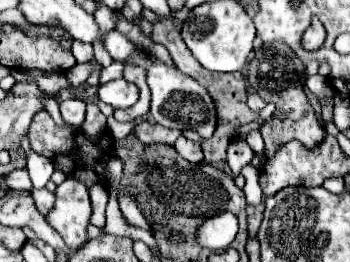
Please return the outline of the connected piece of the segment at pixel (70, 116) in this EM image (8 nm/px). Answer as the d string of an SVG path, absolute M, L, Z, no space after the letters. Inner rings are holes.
M68 99L60 103L60 113L68 125L80 127L86 117L86 103L82 99Z

